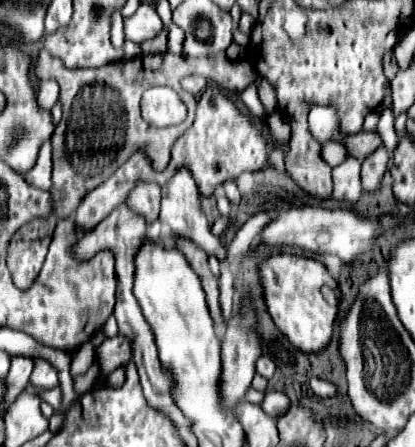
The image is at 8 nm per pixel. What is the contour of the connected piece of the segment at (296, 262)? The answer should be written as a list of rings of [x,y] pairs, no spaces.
[[[275,253],[257,267],[263,287],[263,299],[273,323],[289,341],[305,351],[317,353],[331,339],[331,327],[337,317],[339,289],[335,279],[327,273],[325,265],[317,259],[289,253]]]

